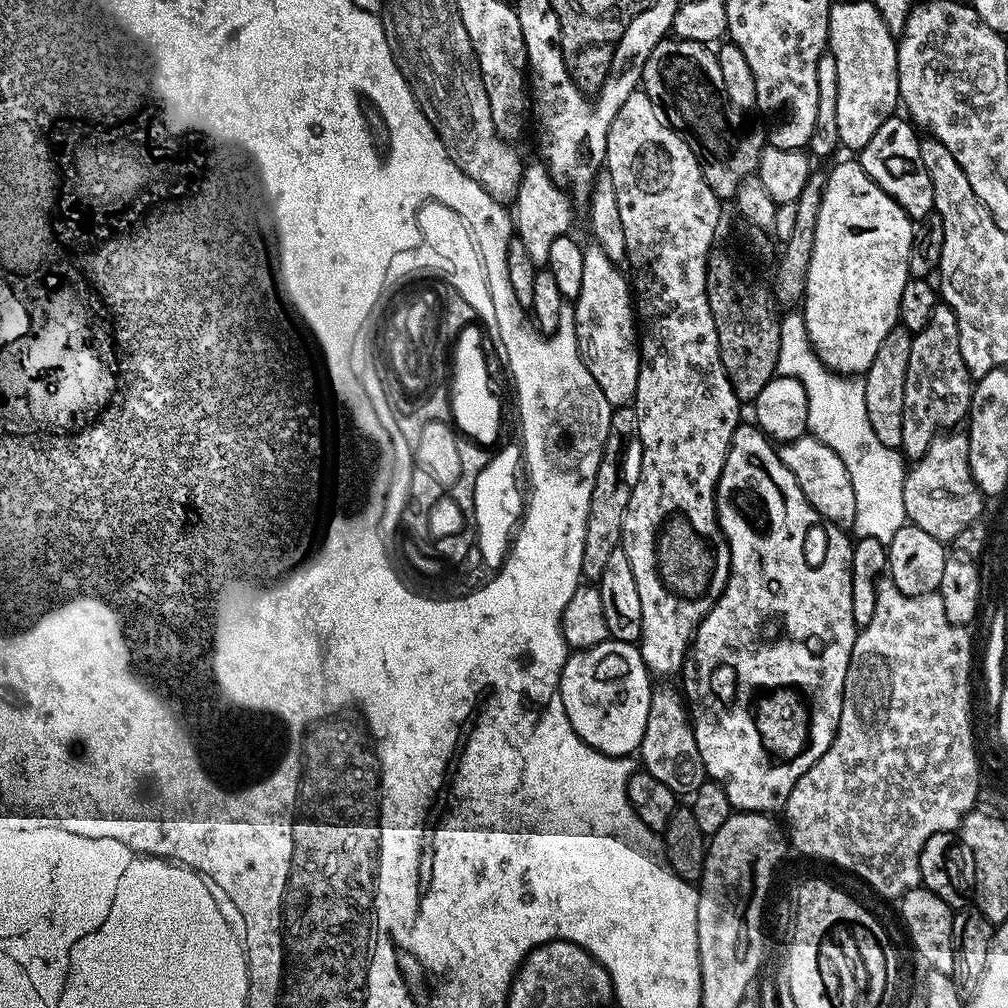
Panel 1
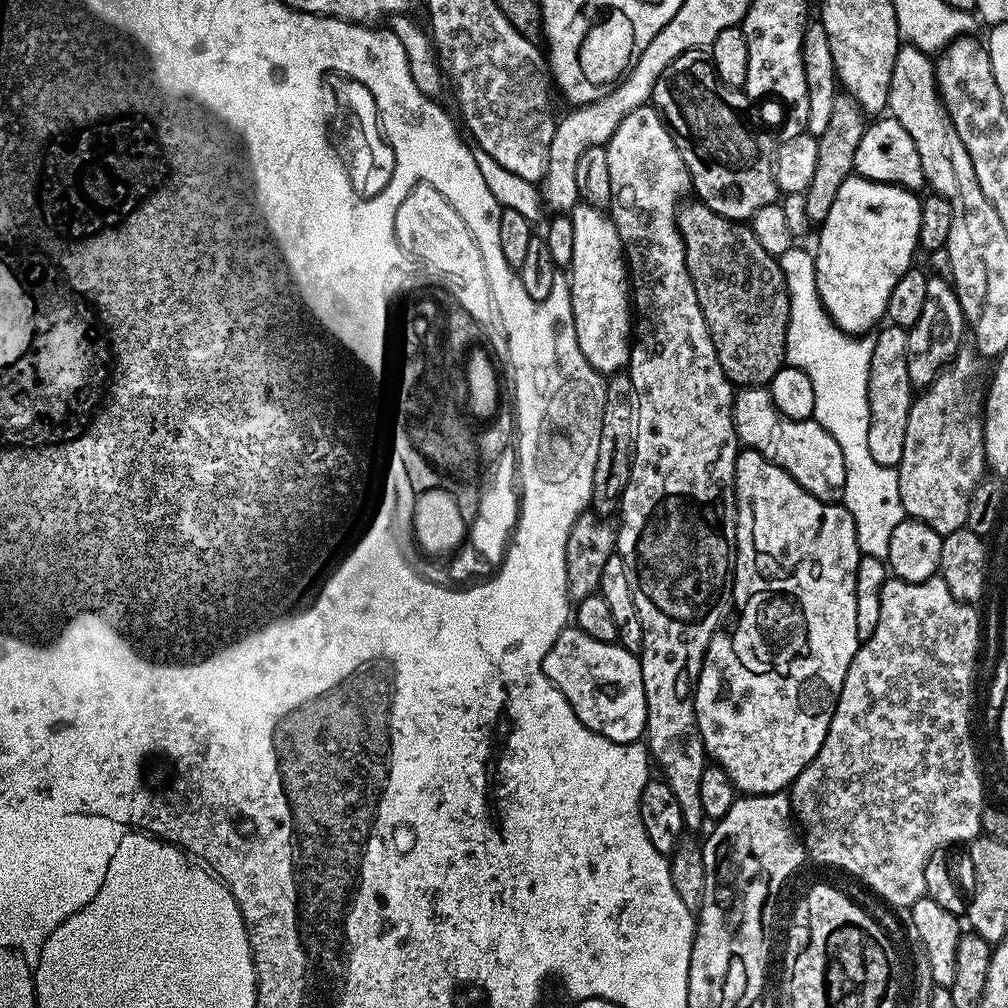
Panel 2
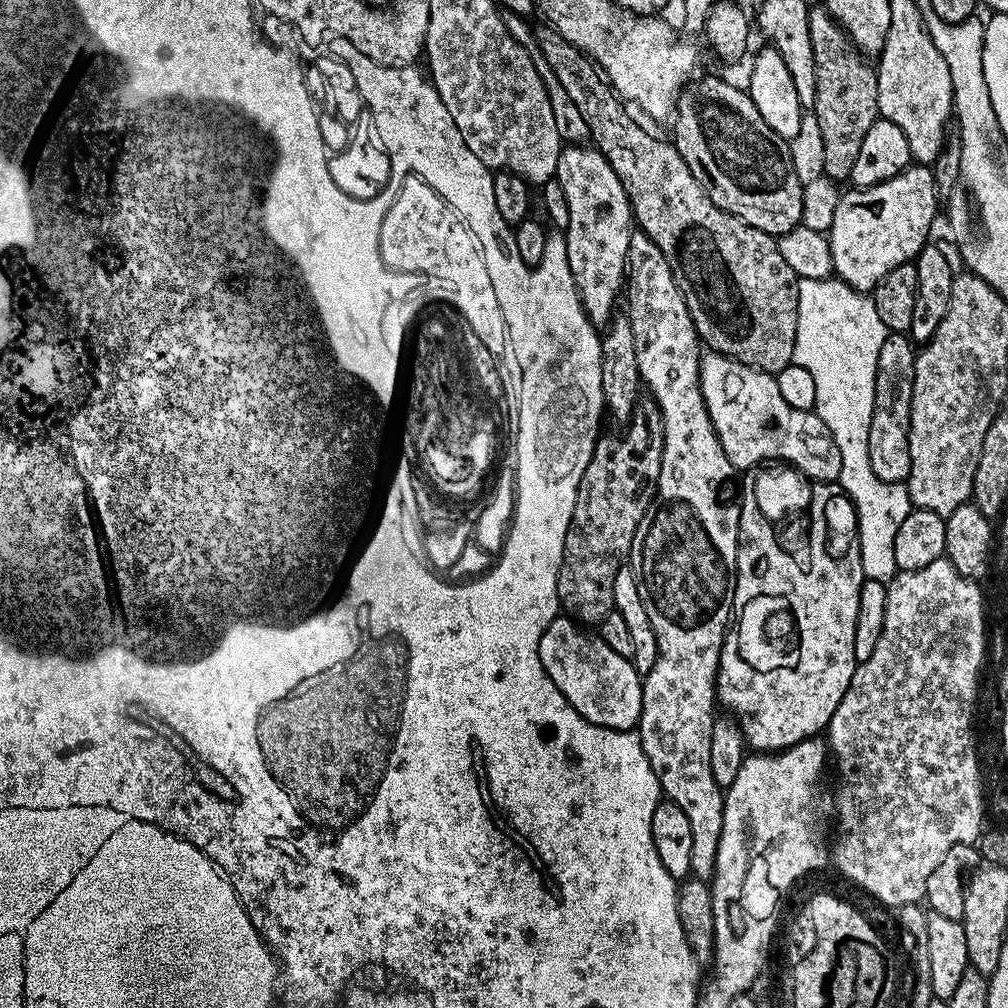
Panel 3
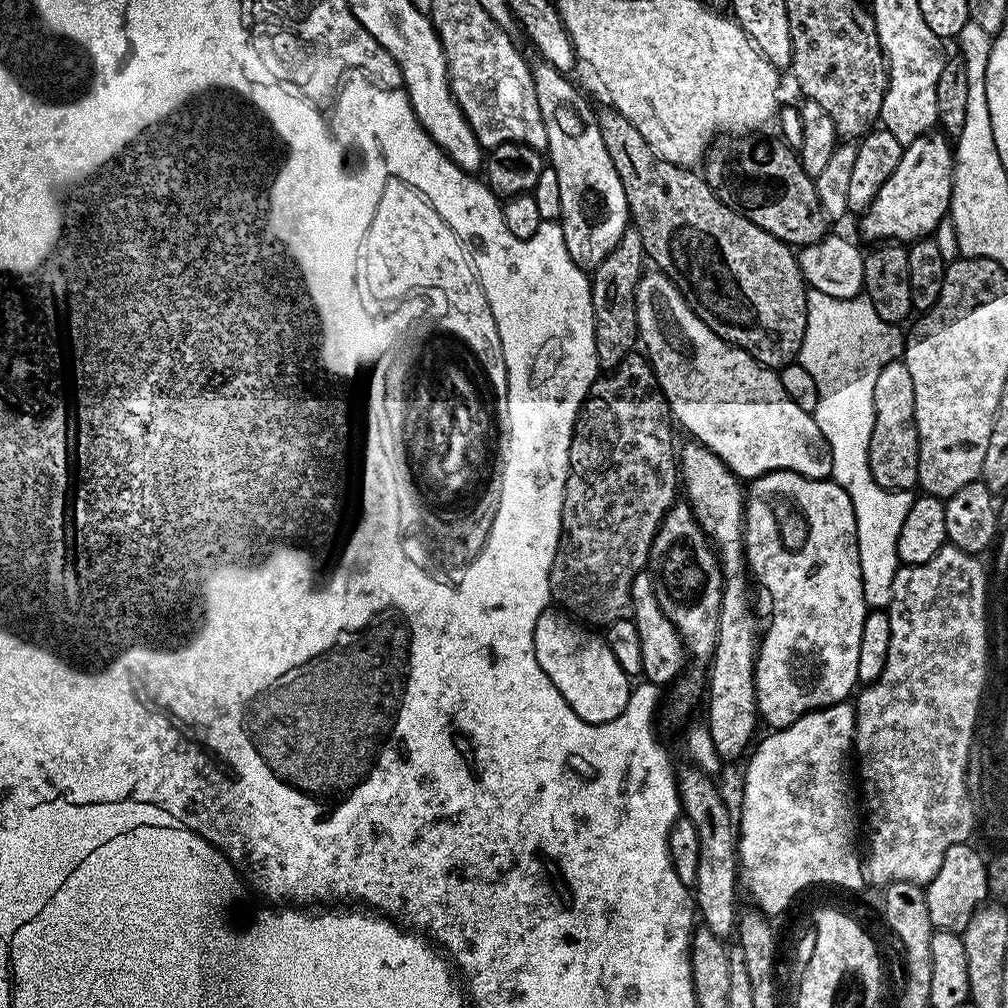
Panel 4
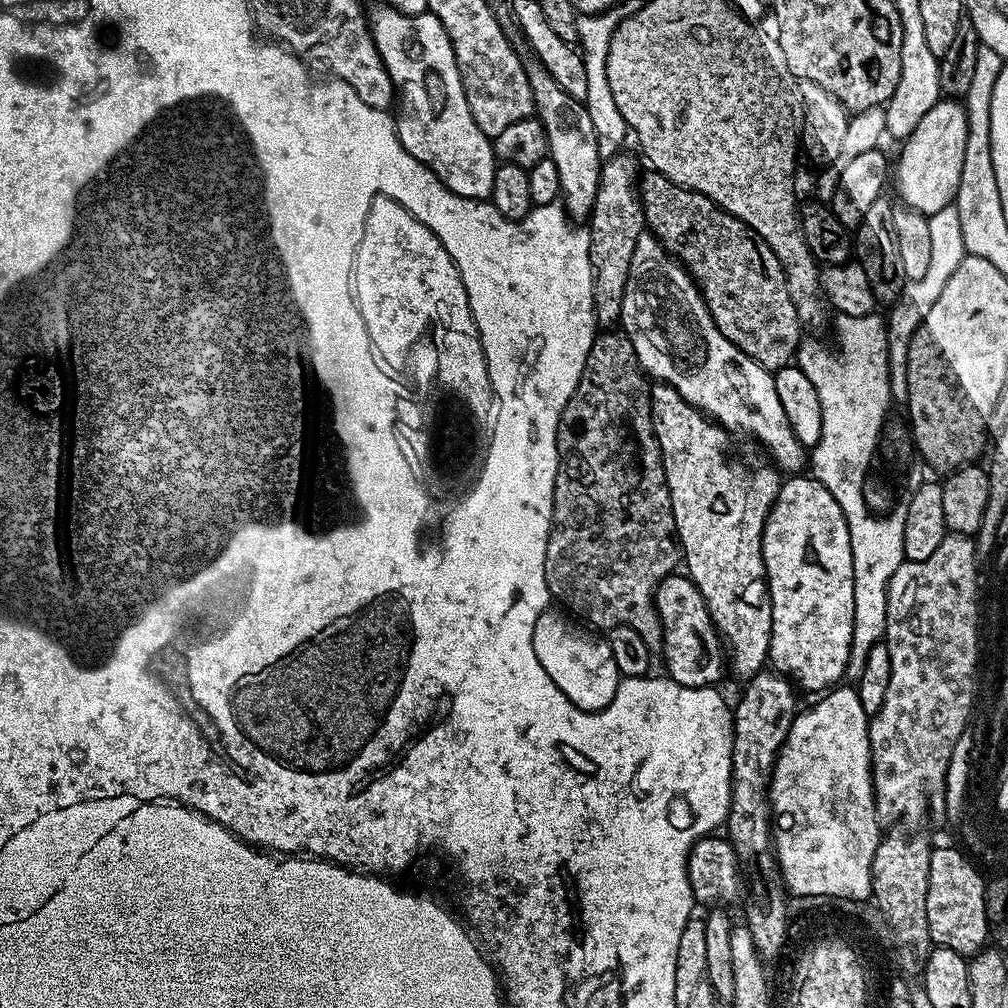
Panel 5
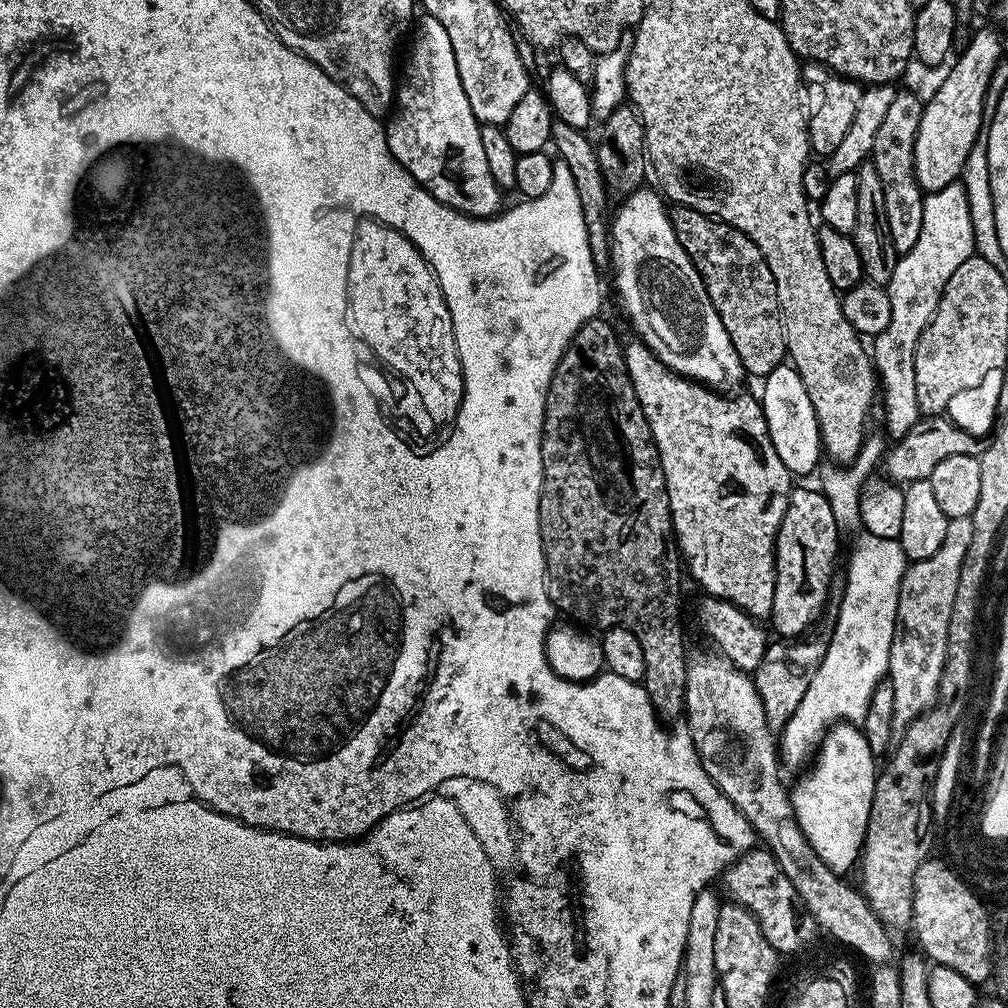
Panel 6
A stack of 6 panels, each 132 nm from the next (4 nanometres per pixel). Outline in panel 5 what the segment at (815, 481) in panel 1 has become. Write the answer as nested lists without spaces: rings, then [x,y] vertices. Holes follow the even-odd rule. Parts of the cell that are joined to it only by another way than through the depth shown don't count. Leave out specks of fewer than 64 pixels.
[[[645,234],[638,238],[638,242],[634,246],[634,254],[630,257],[630,278],[626,278],[626,294],[622,298],[622,314],[620,315],[620,324],[622,325],[622,331],[625,336],[630,338],[630,342],[635,345],[642,345],[648,352],[643,350],[637,351],[636,357],[638,362],[643,367],[645,373],[653,381],[666,383],[671,385],[672,388],[678,390],[682,395],[684,401],[690,402],[700,412],[708,416],[709,419],[713,419],[721,427],[729,430],[737,430],[740,428],[744,432],[748,432],[757,438],[768,448],[766,449],[767,455],[774,461],[775,467],[784,474],[796,474],[801,471],[800,468],[805,467],[806,464],[806,449],[804,445],[793,434],[792,427],[789,424],[789,420],[786,418],[785,411],[782,407],[781,399],[778,396],[775,375],[767,368],[754,362],[750,359],[745,352],[738,350],[736,344],[730,342],[724,335],[718,330],[717,324],[714,322],[714,318],[708,312],[708,307],[704,305],[704,297],[700,295],[700,289],[696,287],[696,281],[691,276],[687,275],[684,270],[683,264],[677,262],[673,257],[669,256],[667,250],[660,244],[660,241],[651,234]]]

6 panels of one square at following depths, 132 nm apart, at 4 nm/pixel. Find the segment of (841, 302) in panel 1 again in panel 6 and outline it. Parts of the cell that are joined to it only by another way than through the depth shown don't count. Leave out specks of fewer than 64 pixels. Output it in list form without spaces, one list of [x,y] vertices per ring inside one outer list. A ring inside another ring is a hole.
[[[984,28],[973,31],[972,40],[964,51],[955,57],[956,65],[944,76],[944,81],[936,88],[936,93],[932,97],[927,97],[922,122],[918,126],[918,134],[914,142],[914,170],[916,171],[916,181],[925,193],[937,192],[946,186],[957,183],[961,179],[966,158],[974,146],[976,140],[981,139],[982,129],[986,124],[986,113],[984,110],[984,99],[986,90],[990,86],[990,78],[994,78],[994,70],[1002,63],[1000,56],[1004,52],[1004,44],[1000,41],[999,31],[991,32]]]

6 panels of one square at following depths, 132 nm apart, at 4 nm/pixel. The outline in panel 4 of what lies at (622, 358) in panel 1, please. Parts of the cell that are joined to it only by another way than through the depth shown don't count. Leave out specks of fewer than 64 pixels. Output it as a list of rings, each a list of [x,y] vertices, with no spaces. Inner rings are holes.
[[[542,59],[535,63],[531,65],[534,94],[546,126],[546,160],[558,174],[558,190],[562,194],[558,222],[566,238],[566,250],[570,250],[570,258],[578,267],[595,270],[630,227],[626,190],[622,190],[614,162],[606,154],[597,113],[592,113],[587,98],[568,81],[565,73],[554,70]]]

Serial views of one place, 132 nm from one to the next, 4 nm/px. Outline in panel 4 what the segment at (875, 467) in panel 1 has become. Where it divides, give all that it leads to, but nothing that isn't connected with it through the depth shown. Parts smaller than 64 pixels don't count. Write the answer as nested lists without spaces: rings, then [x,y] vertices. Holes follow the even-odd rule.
[[[809,291],[806,334],[798,362],[818,386],[815,419],[832,452],[832,474],[838,486],[850,494],[858,530],[858,558],[862,570],[862,590],[869,609],[884,610],[892,601],[892,587],[898,561],[896,547],[902,522],[910,514],[914,499],[911,491],[883,489],[868,468],[870,434],[874,430],[874,381],[882,366],[903,357],[905,333],[888,324],[861,294],[852,300],[830,298],[830,294]]]

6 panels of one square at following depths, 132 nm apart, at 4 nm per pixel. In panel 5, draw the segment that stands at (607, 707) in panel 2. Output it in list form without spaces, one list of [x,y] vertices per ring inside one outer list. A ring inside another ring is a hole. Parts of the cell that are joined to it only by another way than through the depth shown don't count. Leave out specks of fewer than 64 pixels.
[[[544,611],[534,622],[534,654],[542,670],[550,674],[554,686],[558,686],[558,690],[562,690],[562,694],[570,698],[575,708],[584,712],[600,712],[610,706],[610,702],[616,697],[622,679],[618,662],[614,662],[614,654],[610,654],[610,646],[603,635],[589,630],[563,611],[552,611]]]

